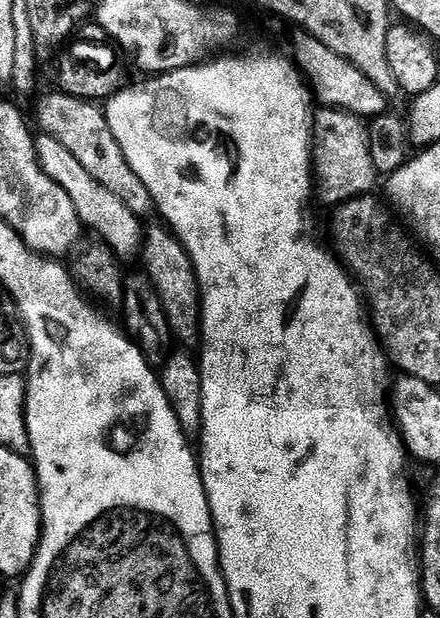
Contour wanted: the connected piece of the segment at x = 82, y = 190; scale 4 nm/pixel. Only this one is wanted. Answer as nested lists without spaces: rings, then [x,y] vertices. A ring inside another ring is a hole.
[[[38,136],[34,140],[33,150],[37,153],[37,164],[40,165],[41,170],[71,197],[71,203],[75,203],[75,211],[79,215],[82,226],[89,228],[90,225],[101,233],[100,240],[108,245],[118,258],[136,258],[140,254],[143,240],[142,218],[133,213],[131,207],[127,207],[120,199],[115,199],[111,191],[95,183],[95,179],[91,179],[91,175],[87,175],[87,171],[79,167],[75,155],[71,155],[71,151],[67,151],[67,147],[59,143],[59,139]]]

